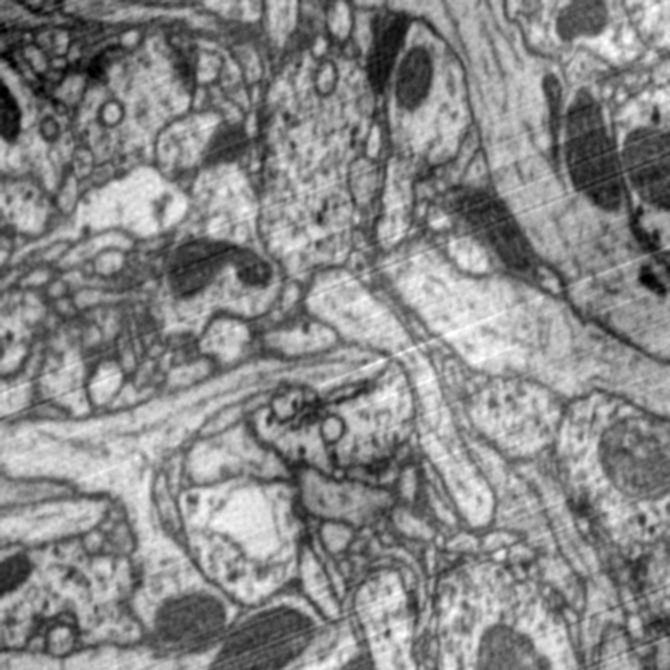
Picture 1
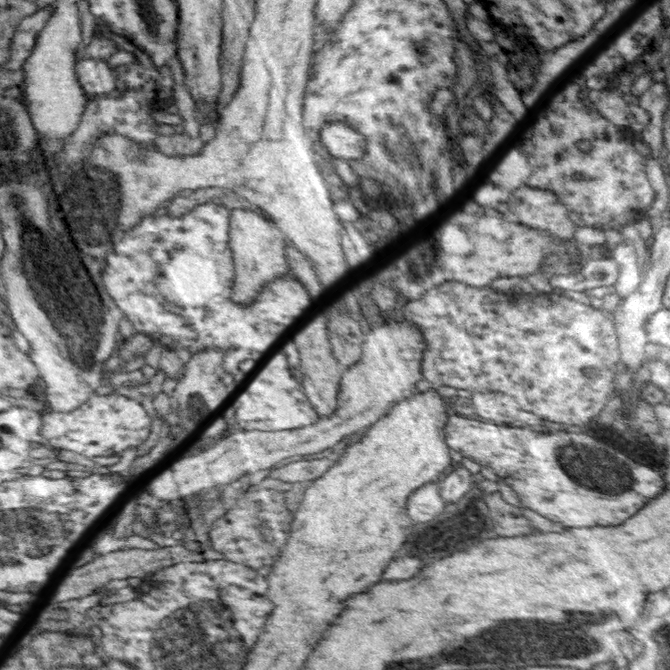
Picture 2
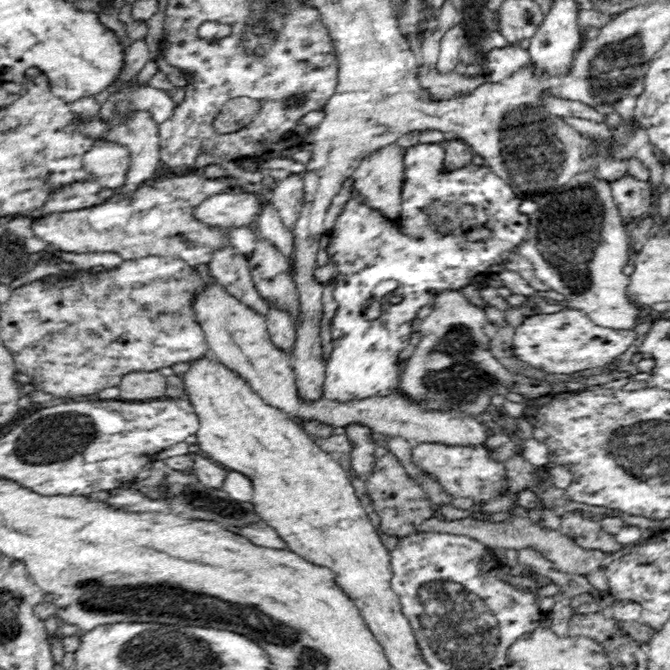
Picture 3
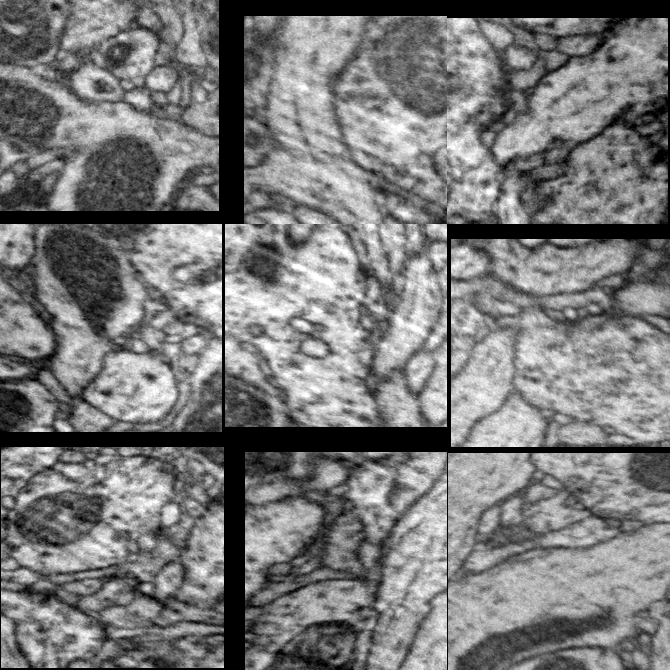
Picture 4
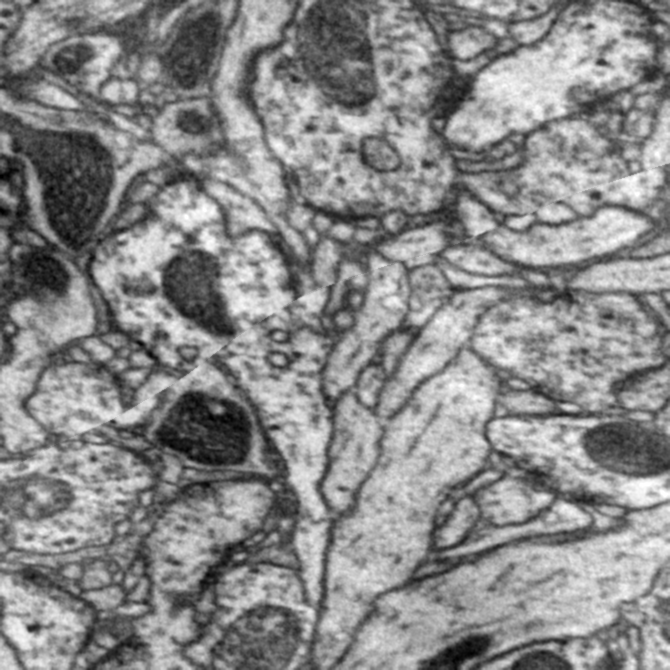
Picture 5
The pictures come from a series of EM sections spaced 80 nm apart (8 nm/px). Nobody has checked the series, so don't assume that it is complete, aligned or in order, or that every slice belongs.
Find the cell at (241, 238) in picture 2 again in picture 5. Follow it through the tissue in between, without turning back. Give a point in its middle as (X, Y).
(243, 215)

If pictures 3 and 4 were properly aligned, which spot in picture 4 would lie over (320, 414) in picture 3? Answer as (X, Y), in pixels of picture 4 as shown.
(413, 459)

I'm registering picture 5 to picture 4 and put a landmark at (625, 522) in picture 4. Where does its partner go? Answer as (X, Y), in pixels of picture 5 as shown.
(592, 507)

